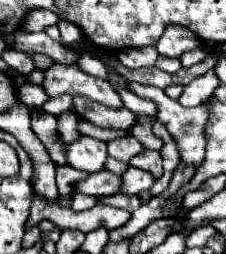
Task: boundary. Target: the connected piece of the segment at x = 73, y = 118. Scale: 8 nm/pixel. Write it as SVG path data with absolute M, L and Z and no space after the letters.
M67 111L57 118L59 138L61 138L65 144L69 144L81 136L77 130L79 116L73 112L74 111Z

